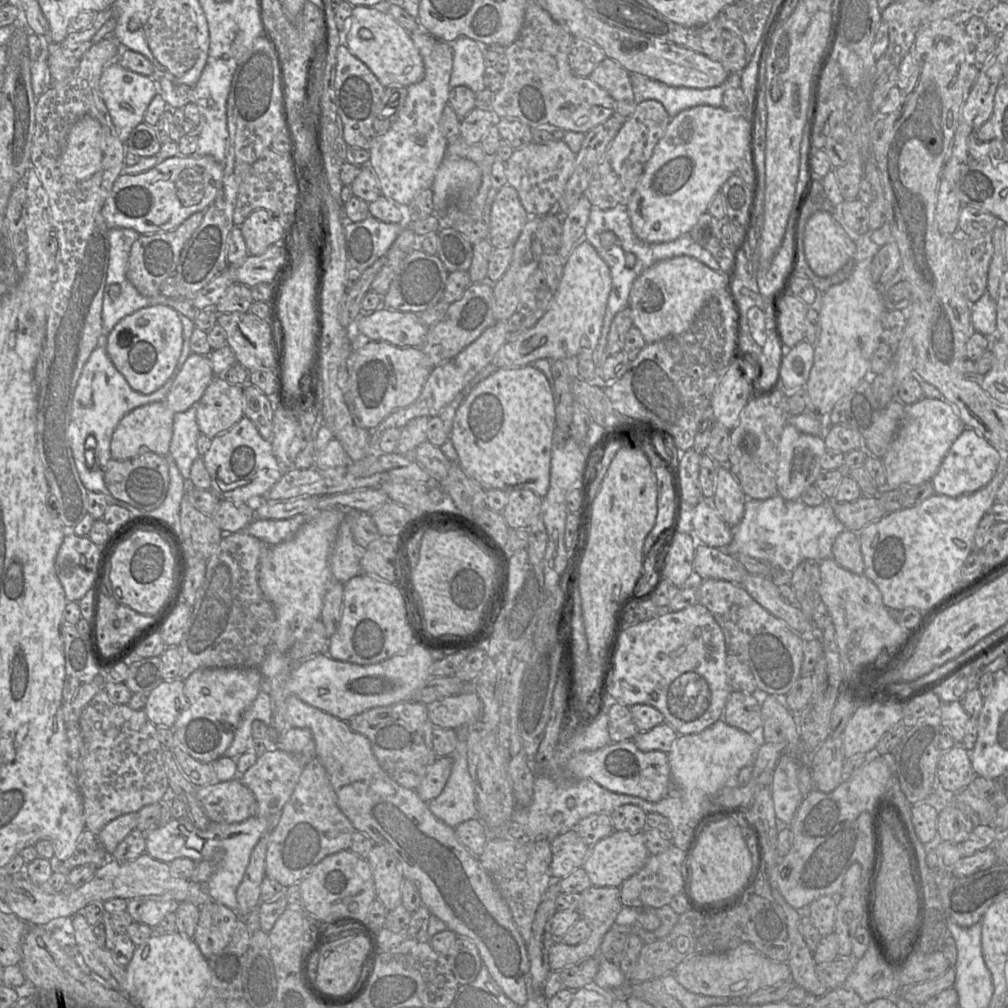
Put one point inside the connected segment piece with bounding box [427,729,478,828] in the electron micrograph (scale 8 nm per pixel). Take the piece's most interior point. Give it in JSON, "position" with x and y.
{"position":[456,804]}

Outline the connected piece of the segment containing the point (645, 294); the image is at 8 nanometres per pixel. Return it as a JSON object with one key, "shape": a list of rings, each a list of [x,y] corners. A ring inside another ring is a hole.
{"shape":[[[690,256],[661,260],[645,269],[633,282],[628,307],[633,316],[633,326],[638,328],[646,344],[686,332],[705,303],[717,292],[729,291],[730,276],[714,271]]]}

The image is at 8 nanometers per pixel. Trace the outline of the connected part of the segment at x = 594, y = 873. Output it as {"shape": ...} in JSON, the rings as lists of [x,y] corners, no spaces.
{"shape":[[[614,831],[591,846],[582,868],[589,876],[592,886],[620,887],[645,865],[649,856],[643,832]]]}

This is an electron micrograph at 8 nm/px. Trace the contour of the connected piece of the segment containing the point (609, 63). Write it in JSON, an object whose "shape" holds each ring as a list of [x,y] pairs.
{"shape":[[[606,57],[588,77],[614,99],[614,115],[620,116],[624,121],[632,116],[637,104],[627,69],[619,62]]]}

